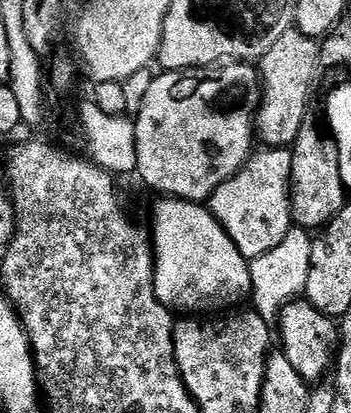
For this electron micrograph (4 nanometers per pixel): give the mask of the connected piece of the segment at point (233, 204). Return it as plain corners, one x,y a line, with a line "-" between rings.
259,149
229,181
222,183
209,200
215,222
227,234
231,245
250,261
280,245
293,228
291,217
291,151

